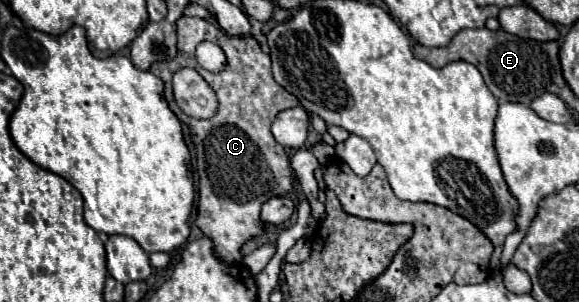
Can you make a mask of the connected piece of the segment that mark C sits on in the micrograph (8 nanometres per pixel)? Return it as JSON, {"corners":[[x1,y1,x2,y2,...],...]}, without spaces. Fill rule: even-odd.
{"corners":[[183,16,177,22,179,36,179,54,173,62,155,62,153,74,159,76,165,84,165,100,173,114,187,124,191,142,195,146,197,174,199,174,199,204,195,226,213,242,215,256,225,264,241,262,241,246,253,238,263,234,261,222,261,206,273,198,291,192,293,188,293,170,289,166,289,158,281,144,275,142,273,134,269,134,269,124,275,114,297,106,297,98,281,88,271,74,271,58,261,52,257,40,253,36,233,36,223,34,219,26,209,20],[203,40,215,42,227,54,227,68,219,74,211,74,197,66,195,46],[181,68,197,70,205,82,213,88,219,98,219,110,215,116,207,120,193,120,185,116,173,100,171,78]]}

